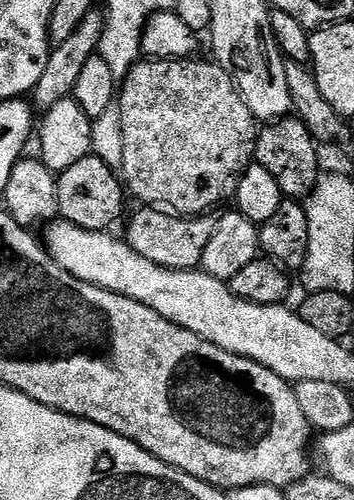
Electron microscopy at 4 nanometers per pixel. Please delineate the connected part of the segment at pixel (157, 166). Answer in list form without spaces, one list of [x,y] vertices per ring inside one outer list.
[[[142,59],[130,69],[126,81],[121,82],[120,96],[117,98],[117,108],[122,110],[122,138],[124,139],[124,151],[121,160],[126,161],[130,168],[130,173],[151,193],[153,200],[158,203],[165,203],[176,213],[183,215],[206,215],[217,207],[221,201],[226,201],[235,196],[238,192],[238,184],[247,167],[255,160],[258,148],[258,134],[260,132],[260,122],[250,110],[248,103],[241,90],[238,89],[238,82],[234,79],[234,74],[225,64],[217,60],[198,61],[199,59]]]

